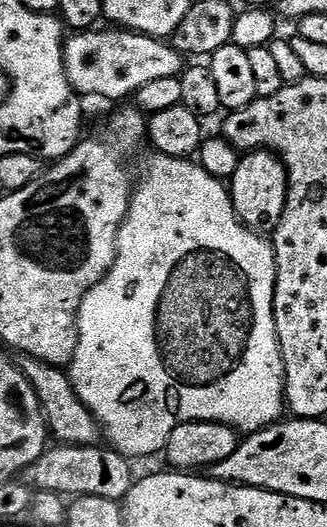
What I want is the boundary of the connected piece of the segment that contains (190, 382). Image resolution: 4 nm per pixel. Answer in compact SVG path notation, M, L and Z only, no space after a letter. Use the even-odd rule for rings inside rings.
M153 155L153 160L149 162L148 169L144 172L144 177L139 177L138 187L132 193L132 203L128 206L128 216L124 220L124 224L120 227L120 237L116 243L116 261L114 266L108 272L106 278L102 278L102 282L98 282L98 286L94 286L86 294L86 298L80 307L80 319L78 320L78 346L76 353L70 365L70 375L72 377L72 385L78 394L78 398L82 398L82 402L95 416L99 422L103 435L106 437L107 443L115 448L117 452L122 453L129 458L135 456L152 456L155 452L163 453L168 446L168 436L180 424L186 422L194 422L195 420L212 420L215 424L229 424L232 428L239 430L244 434L261 432L263 428L269 428L271 424L277 423L285 415L286 399L284 396L284 359L280 353L280 343L278 342L278 334L276 333L276 323L274 322L274 290L276 289L276 249L273 241L268 240L267 235L261 234L255 228L249 228L247 224L243 224L240 215L234 210L232 205L232 194L229 185L225 181L214 178L201 168L199 163L193 162L191 159L185 158L175 160L173 156Z

